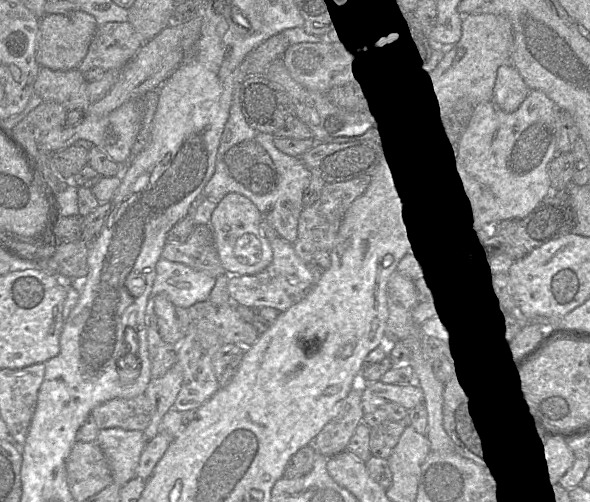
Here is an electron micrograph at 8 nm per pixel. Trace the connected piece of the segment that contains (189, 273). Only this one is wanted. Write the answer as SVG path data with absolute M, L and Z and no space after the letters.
M162 257L156 263L155 270L151 297L163 294L175 306L186 309L208 300L216 281L216 278L205 272Z

